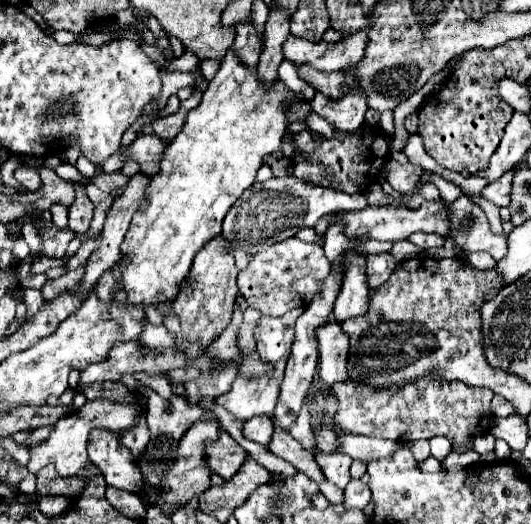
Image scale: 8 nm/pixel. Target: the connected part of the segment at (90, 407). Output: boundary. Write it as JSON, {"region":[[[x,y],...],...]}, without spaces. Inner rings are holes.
{"region":[[[93,400],[87,402],[83,408],[75,410],[71,416],[61,418],[49,438],[41,444],[29,446],[29,464],[27,470],[31,474],[37,474],[43,466],[47,464],[55,464],[57,466],[57,474],[59,476],[75,476],[79,468],[83,468],[87,464],[87,438],[89,438],[89,430],[91,428],[107,428],[107,430],[115,430],[117,434],[121,434],[121,430],[129,428],[129,424],[133,424],[135,416],[141,412],[141,408],[133,408],[133,404],[113,404],[111,400]]]}

